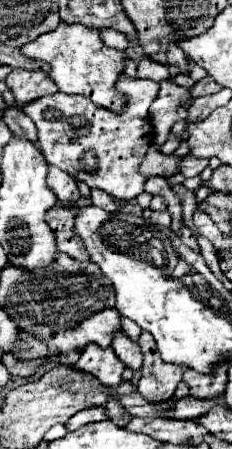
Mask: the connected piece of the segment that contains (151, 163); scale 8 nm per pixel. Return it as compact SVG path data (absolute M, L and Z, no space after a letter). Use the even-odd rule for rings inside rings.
M154 146L150 148L150 152L146 152L144 160L142 160L142 174L146 178L150 176L164 176L164 178L170 178L178 172L178 164L180 164L180 156L176 154L162 154L160 150L156 150Z

